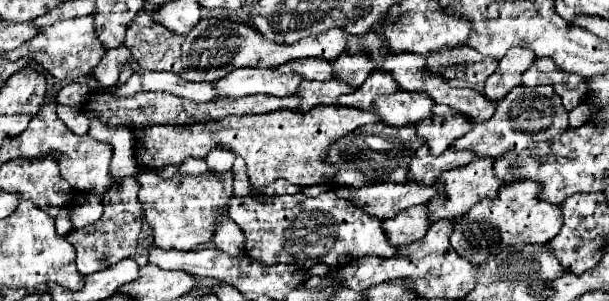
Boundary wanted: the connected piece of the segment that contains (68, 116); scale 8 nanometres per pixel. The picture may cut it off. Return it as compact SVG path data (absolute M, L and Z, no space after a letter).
M57 105L57 115L67 125L69 131L73 131L73 133L87 133L87 117L81 111L77 111L73 107Z

